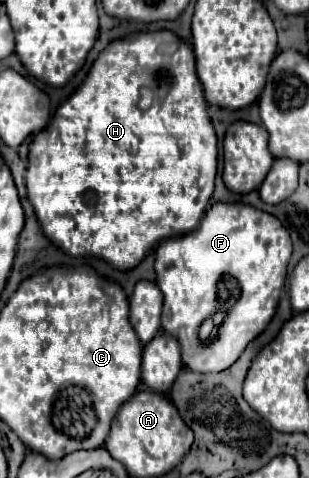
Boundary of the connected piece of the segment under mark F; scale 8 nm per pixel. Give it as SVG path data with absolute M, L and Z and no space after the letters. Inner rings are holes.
M216 202L206 212L198 230L160 242L154 268L156 284L164 294L162 328L178 340L186 368L198 373L222 372L238 360L248 342L252 342L272 320L290 256L292 242L278 218L248 204ZM222 278L236 280L240 298L226 312L214 342L202 345L198 330L210 314L218 312L216 292Z

